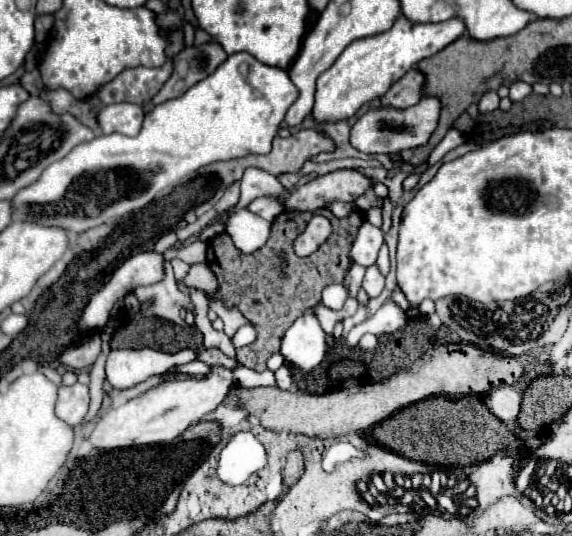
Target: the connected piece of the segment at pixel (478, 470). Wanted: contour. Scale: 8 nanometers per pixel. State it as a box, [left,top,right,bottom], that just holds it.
[470,455,534,511]

